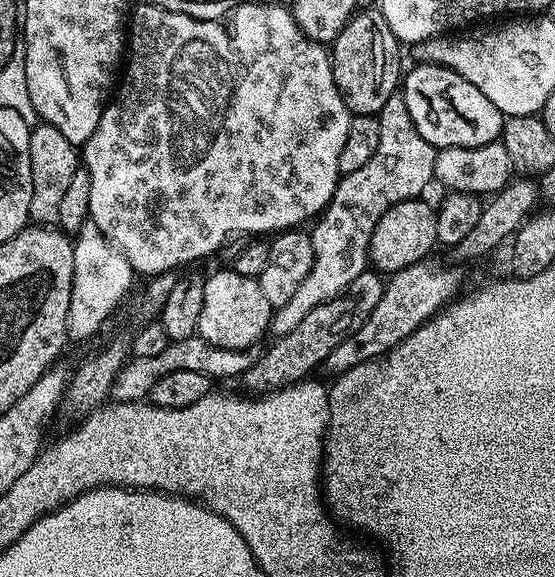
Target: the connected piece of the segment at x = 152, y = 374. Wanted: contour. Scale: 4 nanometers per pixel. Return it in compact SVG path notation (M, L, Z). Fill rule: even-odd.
M191 336L173 341L164 352L150 357L131 357L121 369L113 383L113 395L125 401L141 401L145 399L154 386L164 377L175 373L180 368L193 371L204 371L213 379L240 378L244 371L259 358L261 351L257 347L246 347L244 350L228 350L225 347L213 346L200 336Z

